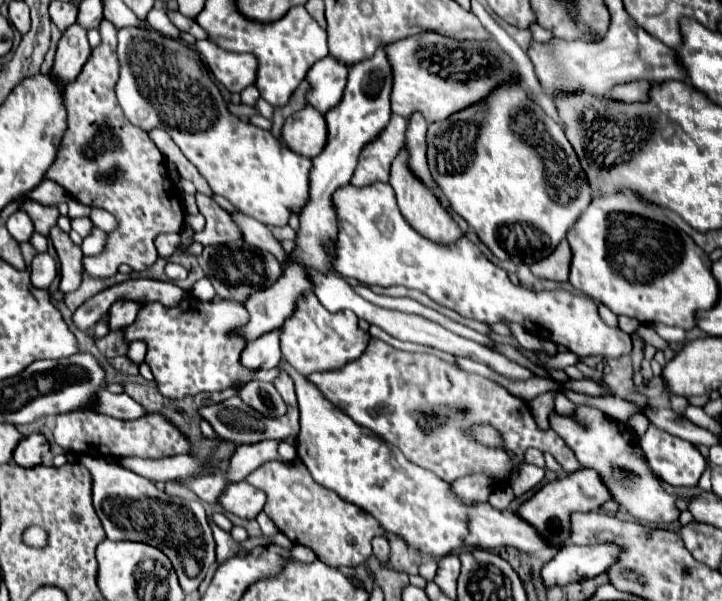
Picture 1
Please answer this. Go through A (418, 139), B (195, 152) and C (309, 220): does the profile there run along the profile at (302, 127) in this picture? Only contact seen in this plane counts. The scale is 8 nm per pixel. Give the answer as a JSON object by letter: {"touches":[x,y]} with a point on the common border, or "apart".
{"A":"apart","B":{"touches":[294,149]},"C":{"touches":[327,136]}}

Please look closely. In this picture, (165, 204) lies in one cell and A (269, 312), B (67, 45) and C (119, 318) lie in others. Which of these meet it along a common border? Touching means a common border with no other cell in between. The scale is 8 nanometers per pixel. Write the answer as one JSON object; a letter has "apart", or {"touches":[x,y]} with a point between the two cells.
{"A":"apart","B":{"touches":[82,68]},"C":"apart"}

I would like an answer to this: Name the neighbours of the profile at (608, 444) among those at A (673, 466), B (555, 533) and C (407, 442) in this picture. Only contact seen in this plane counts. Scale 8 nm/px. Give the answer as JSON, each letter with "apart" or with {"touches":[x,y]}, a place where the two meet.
{"A":{"touches":[640,447]},"B":{"touches":[602,479]},"C":{"touches":[568,446]}}

